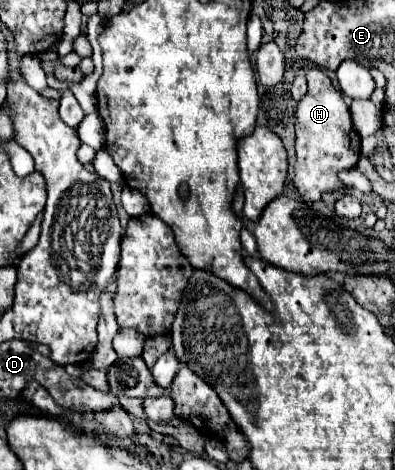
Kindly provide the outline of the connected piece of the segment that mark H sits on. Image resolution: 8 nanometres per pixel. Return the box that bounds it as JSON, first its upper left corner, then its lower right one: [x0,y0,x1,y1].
[294,70,360,202]

